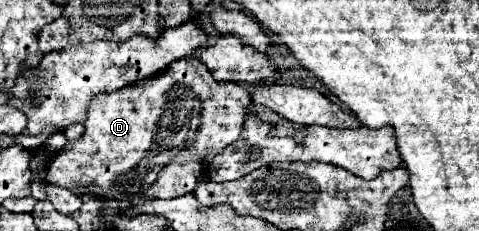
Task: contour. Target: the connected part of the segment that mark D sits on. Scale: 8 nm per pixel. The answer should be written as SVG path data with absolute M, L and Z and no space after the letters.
M186 56L184 60L174 60L164 72L148 80L94 96L88 106L84 134L78 140L66 142L66 146L52 158L46 182L64 186L76 194L94 192L130 204L182 196L196 188L200 174L204 174L214 156L242 134L242 124L248 116L250 104L252 100L246 86L214 80L198 58Z

